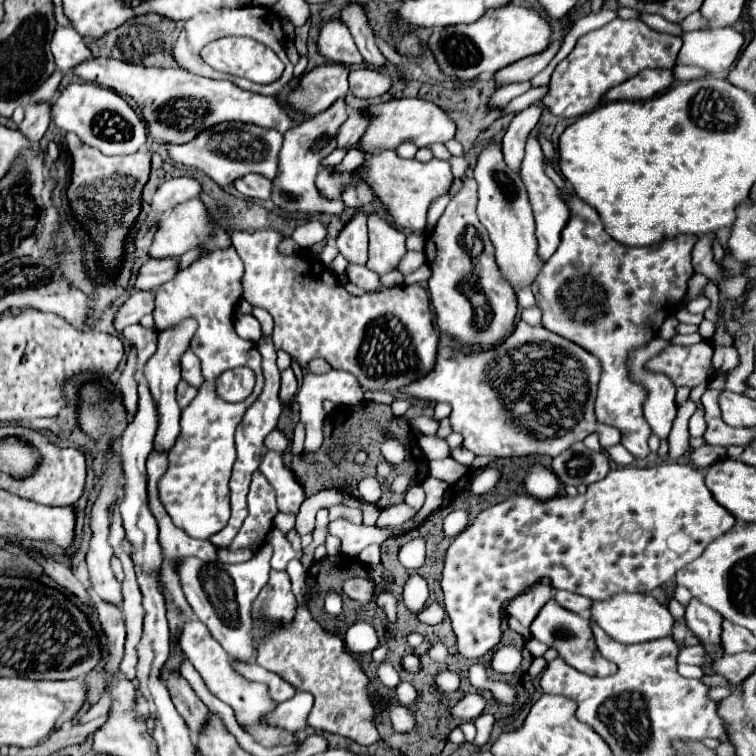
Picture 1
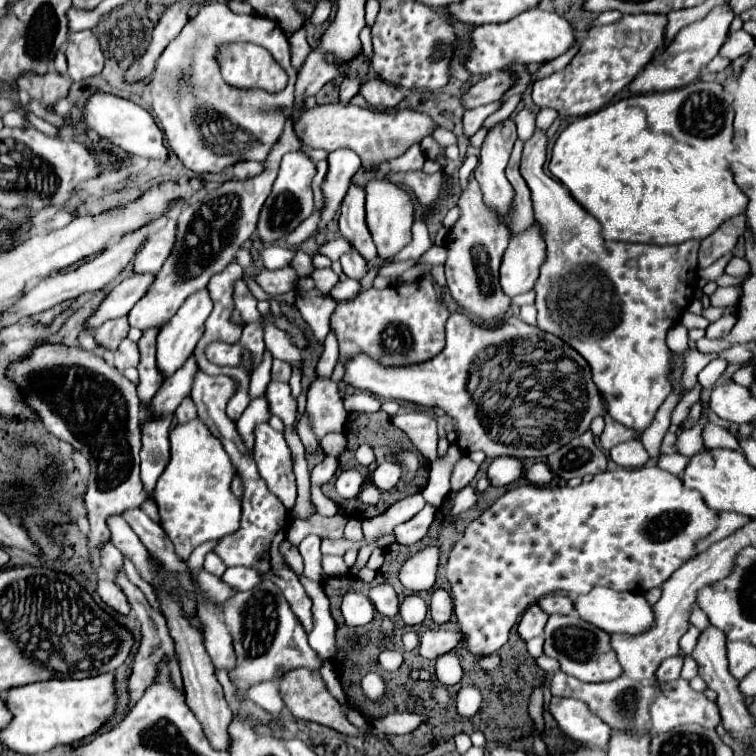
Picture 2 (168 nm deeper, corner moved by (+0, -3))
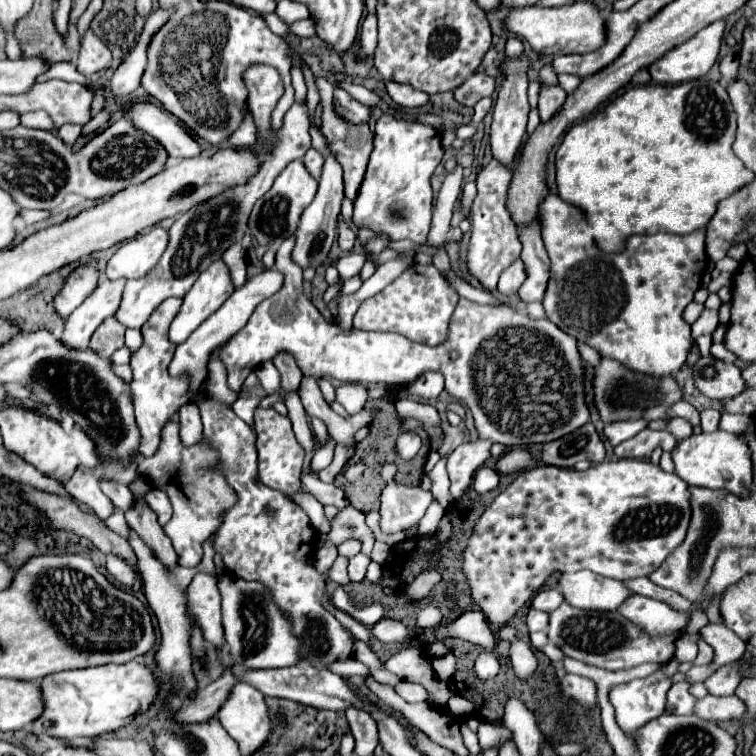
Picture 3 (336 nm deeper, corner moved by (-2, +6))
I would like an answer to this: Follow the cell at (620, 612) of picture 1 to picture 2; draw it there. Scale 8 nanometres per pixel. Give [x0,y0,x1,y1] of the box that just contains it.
[574,587,656,635]

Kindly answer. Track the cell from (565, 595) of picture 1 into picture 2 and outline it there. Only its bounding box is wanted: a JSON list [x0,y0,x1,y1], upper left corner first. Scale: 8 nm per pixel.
[538,595,574,615]

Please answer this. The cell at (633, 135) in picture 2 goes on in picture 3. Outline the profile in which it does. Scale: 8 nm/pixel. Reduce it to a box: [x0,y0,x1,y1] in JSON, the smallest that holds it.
[556,80,754,252]

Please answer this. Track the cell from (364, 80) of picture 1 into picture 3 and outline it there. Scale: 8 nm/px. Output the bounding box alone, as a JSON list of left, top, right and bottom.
[386,82,430,108]

